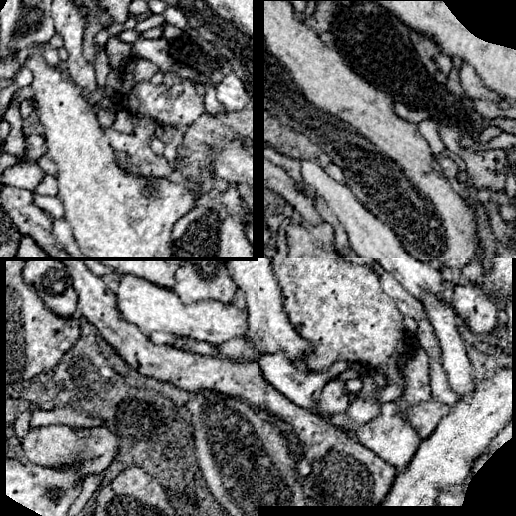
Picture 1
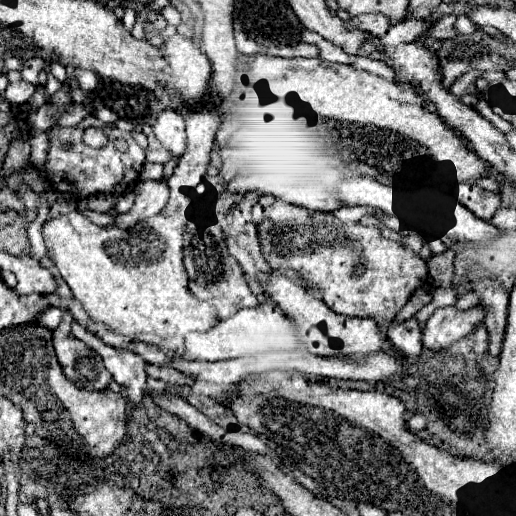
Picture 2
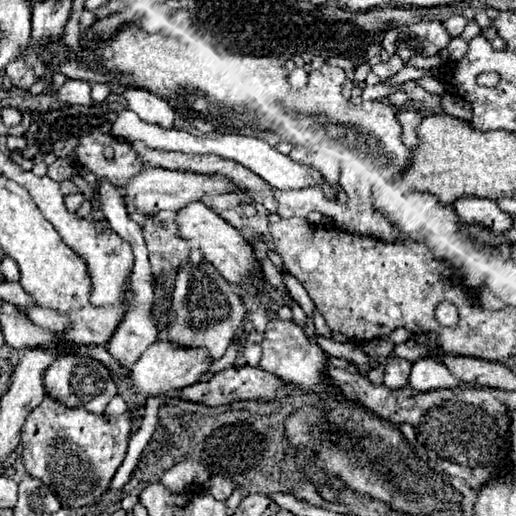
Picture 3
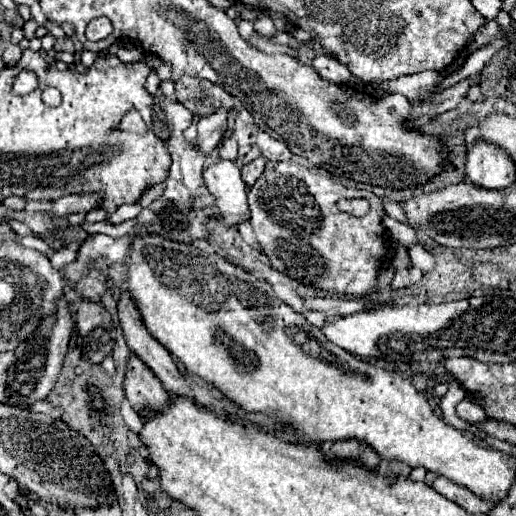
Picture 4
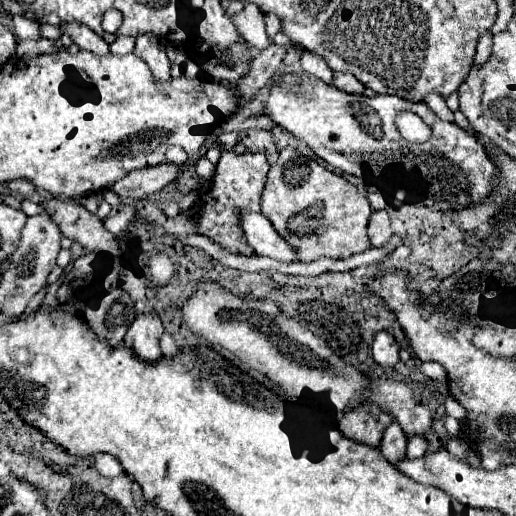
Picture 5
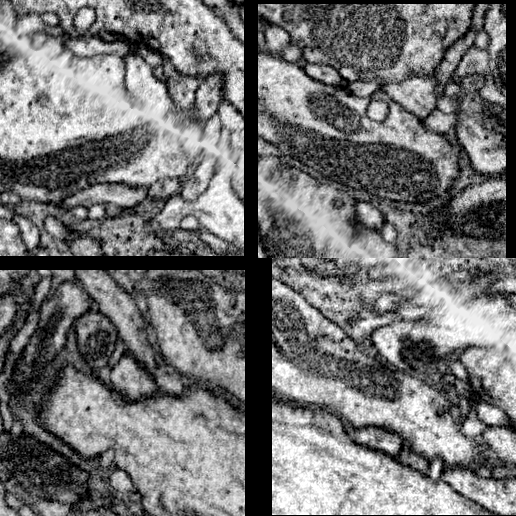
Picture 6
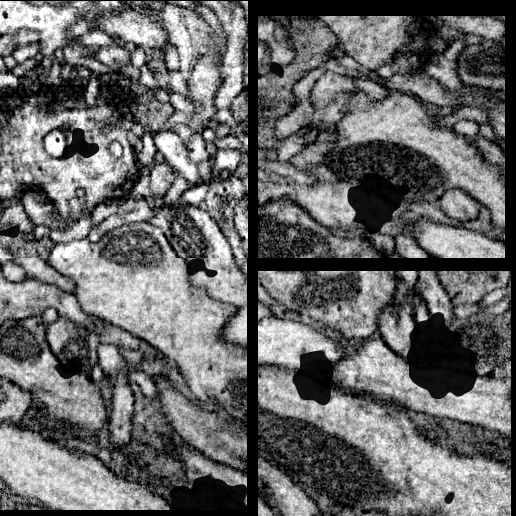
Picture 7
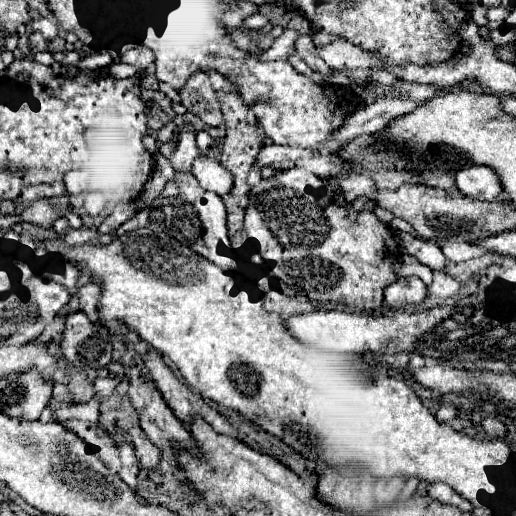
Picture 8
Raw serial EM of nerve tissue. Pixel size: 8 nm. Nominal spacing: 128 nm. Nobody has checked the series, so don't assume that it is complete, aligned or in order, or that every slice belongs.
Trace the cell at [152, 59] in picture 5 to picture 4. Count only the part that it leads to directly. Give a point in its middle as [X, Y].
[179, 212]

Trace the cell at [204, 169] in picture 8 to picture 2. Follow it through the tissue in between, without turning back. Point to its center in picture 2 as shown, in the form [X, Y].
[169, 128]

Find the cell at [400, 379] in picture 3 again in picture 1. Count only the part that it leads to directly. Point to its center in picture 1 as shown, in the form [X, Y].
[335, 399]

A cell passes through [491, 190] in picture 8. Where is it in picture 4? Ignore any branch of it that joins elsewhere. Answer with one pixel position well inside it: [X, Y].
[489, 167]

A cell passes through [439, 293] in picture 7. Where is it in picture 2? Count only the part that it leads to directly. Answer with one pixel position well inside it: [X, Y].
[446, 326]

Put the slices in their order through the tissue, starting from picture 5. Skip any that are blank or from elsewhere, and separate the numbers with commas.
5, 6, 4, 8, 7, 2, 1, 3

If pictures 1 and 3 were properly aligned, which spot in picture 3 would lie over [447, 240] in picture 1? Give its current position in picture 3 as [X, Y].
[406, 151]

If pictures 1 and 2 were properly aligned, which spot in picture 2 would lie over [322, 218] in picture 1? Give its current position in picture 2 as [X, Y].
[291, 195]

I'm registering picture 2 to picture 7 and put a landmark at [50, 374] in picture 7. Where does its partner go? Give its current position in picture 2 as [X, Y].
[61, 381]

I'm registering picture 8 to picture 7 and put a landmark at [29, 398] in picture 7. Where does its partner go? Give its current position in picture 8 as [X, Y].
[40, 405]

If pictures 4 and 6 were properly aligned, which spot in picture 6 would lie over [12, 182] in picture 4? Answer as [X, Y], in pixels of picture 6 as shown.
[4, 184]

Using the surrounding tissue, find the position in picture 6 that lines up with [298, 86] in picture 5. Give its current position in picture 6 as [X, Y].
[282, 85]

